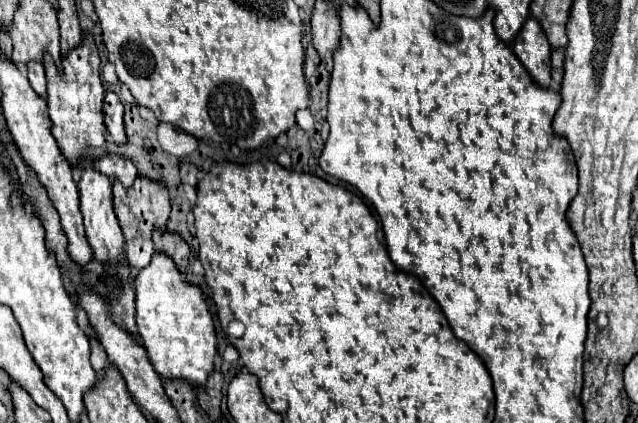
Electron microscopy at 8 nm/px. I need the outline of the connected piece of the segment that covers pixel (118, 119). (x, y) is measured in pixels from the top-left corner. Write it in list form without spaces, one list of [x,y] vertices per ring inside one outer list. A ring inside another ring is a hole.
[[[107,93],[105,95],[105,125],[107,131],[111,133],[113,141],[117,147],[123,147],[127,143],[127,135],[125,135],[125,125],[123,125],[123,103],[119,101],[119,97],[115,93]]]

